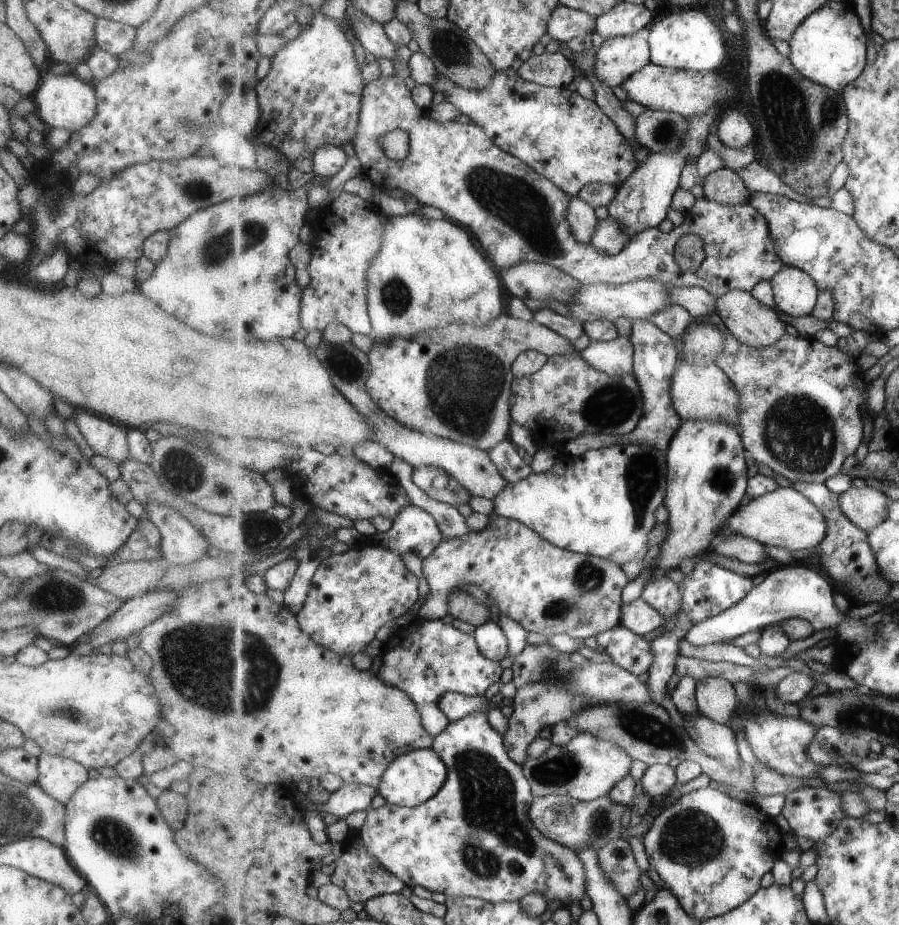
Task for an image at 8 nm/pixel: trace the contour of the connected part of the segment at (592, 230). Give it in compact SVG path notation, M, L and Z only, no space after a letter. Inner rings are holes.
M575 196L570 202L567 216L577 240L593 245L592 240L600 223L599 216L595 217L595 207L581 197Z

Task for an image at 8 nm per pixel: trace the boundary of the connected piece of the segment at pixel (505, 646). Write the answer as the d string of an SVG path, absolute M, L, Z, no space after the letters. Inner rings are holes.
M487 621L476 627L474 635L481 652L492 661L500 661L509 654L509 639L497 621Z

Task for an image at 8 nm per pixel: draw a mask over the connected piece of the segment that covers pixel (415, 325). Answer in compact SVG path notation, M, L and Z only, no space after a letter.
M416 212L387 218L383 228L382 248L368 272L368 309L374 326L375 340L389 341L397 337L411 340L421 333L455 323L486 327L503 313L507 314L508 296L501 274L491 260L487 260L473 244L474 238L469 236L467 228L459 228L447 217L439 220L428 219Z

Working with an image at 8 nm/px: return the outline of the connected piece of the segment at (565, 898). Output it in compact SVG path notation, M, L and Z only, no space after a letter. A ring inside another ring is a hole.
M489 700L489 707L482 708L471 712L458 720L451 722L450 725L441 734L435 737L434 745L432 746L437 754L445 761L448 766L449 774L448 781L443 785L443 788L427 802L423 804L408 807L399 806L393 803L386 802L378 809L369 807L367 810L366 820L359 830L359 836L364 839L369 851L372 852L390 871L393 871L407 886L407 891L414 886L422 886L431 892L440 892L448 897L477 897L492 903L500 902L515 902L521 901L524 896L531 893L541 893L546 896L551 902L559 900L561 906L567 908L573 902L580 905L582 898L588 895L588 880L586 877L586 868L584 860L579 856L576 850L563 846L561 843L555 842L553 839L545 836L535 823L530 814L530 808L535 800L535 795L532 791L532 784L524 771L524 765L516 763L508 753L504 745L503 735L492 725L490 721L490 712L494 706Z

